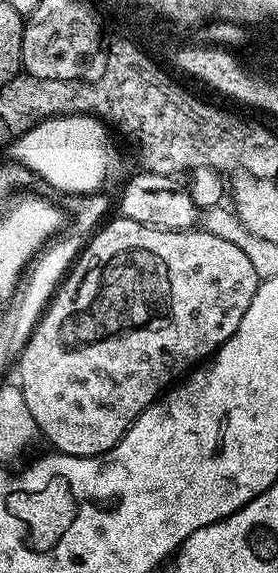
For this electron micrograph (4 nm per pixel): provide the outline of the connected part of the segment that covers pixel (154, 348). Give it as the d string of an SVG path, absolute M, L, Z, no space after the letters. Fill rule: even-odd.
M121 215L115 217L115 221L108 222L106 226L103 224L78 254L77 260L58 286L49 305L46 306L45 313L31 331L27 345L24 346L16 362L19 377L17 380L20 382L24 403L27 404L32 419L38 424L39 434L43 438L46 436L54 444L51 446L57 452L67 453L73 457L98 457L101 453L107 453L126 434L130 422L159 400L164 391L169 390L179 378L189 374L199 363L213 357L219 347L240 327L252 303L252 295L260 284L256 267L248 259L246 252L230 241L199 231L197 228L185 231L152 229Z

